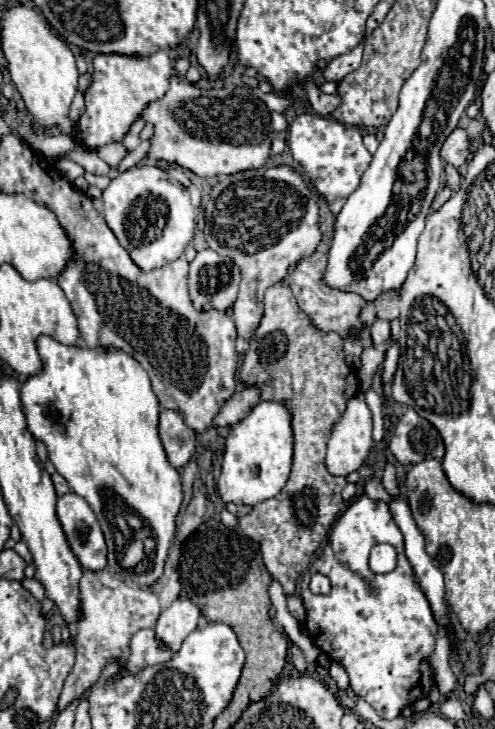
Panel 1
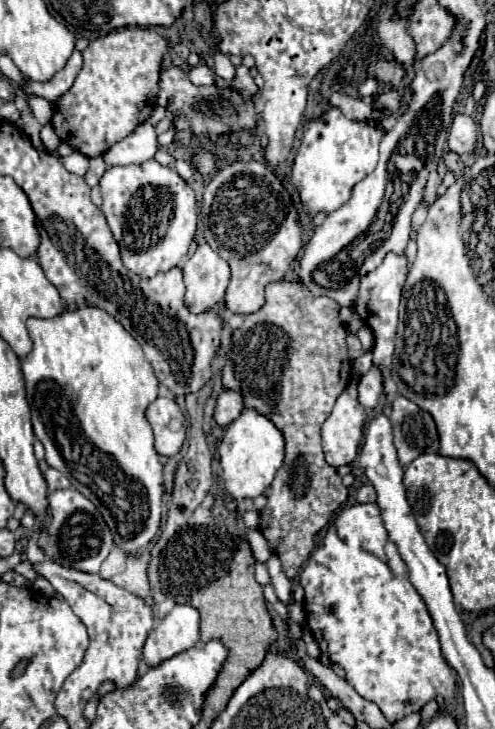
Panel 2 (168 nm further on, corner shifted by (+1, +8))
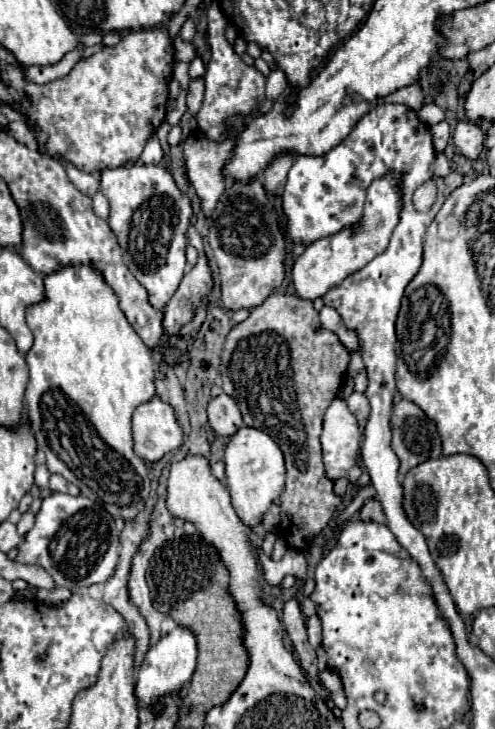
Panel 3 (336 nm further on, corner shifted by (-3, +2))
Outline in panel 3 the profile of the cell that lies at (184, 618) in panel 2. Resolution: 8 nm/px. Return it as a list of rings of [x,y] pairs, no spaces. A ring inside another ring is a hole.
[[[175,627],[169,635],[161,637],[155,645],[151,645],[137,671],[135,697],[139,701],[139,707],[143,709],[157,707],[157,699],[161,695],[183,689],[185,683],[191,681],[191,675],[195,671],[195,661],[197,661],[197,639],[189,627]]]

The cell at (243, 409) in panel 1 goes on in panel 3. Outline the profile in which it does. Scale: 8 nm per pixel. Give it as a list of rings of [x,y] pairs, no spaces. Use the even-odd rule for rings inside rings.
[[[225,393],[209,401],[207,413],[211,429],[221,437],[231,437],[237,429],[243,427],[243,417],[237,403]]]

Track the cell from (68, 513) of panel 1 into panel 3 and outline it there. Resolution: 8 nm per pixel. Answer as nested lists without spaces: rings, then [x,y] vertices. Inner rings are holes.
[[[51,493],[43,499],[41,511],[35,515],[35,527],[21,541],[15,561],[49,569],[59,587],[75,593],[93,583],[103,583],[113,575],[119,559],[117,547],[119,537],[115,523],[103,507],[81,495]]]

